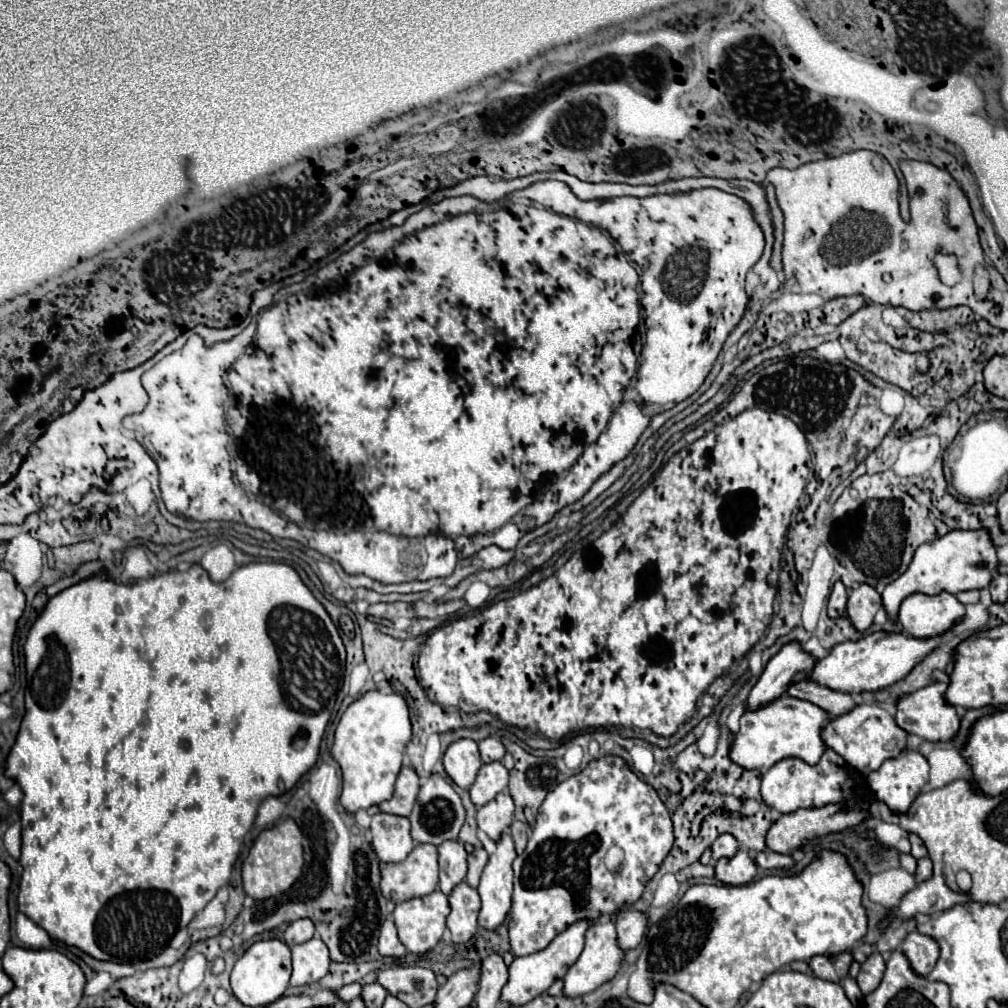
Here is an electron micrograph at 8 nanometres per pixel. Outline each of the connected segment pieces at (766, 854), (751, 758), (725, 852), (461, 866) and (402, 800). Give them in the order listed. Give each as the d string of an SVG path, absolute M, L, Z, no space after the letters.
M765 849L765 851L757 853L755 861L763 869L791 869L795 865L791 855L781 855L781 853L775 853L771 849Z
M779 697L777 701L757 711L743 713L741 729L733 737L731 759L745 769L769 769L777 761L787 757L797 757L809 765L817 765L823 751L827 751L821 731L829 721L831 715L827 715L827 711L809 701L801 701L795 697Z
M721 835L711 845L713 861L719 861L721 857L733 857L737 851L739 851L739 843L737 843L737 839L733 835Z
M459 841L439 845L439 889L449 895L455 885L463 883L467 875L467 851Z
M403 767L399 777L397 777L397 783L395 783L393 797L389 801L383 801L379 805L379 809L383 813L407 817L407 815L411 815L411 807L417 799L417 793L419 793L419 777L417 777L415 769Z

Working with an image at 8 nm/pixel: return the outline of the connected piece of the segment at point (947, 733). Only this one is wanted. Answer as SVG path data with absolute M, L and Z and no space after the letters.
M931 683L911 695L901 697L897 703L897 709L899 709L897 725L907 733L919 735L927 741L951 741L959 731L961 717L957 715L957 709L951 703L947 703L945 691L947 691L947 683Z

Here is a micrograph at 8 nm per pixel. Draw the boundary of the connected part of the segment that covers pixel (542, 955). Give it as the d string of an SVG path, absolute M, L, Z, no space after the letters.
M581 919L579 923L573 923L571 927L567 927L567 931L559 933L543 951L537 951L527 957L515 957L515 961L509 967L509 981L501 991L501 1001L507 1001L511 1005L529 1003L531 999L535 999L535 995L545 993L555 979L563 979L567 969L575 963L575 959L579 959L579 955L583 951L585 931L589 925L591 925L591 921Z

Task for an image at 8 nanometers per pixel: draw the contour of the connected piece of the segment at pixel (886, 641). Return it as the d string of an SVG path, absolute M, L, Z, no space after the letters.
M883 631L865 635L859 641L837 643L827 657L815 663L809 675L809 681L815 681L833 691L843 691L851 695L859 695L863 691L879 691L903 679L927 653L935 649L937 643L939 643L939 637L915 639L903 633L883 633Z

